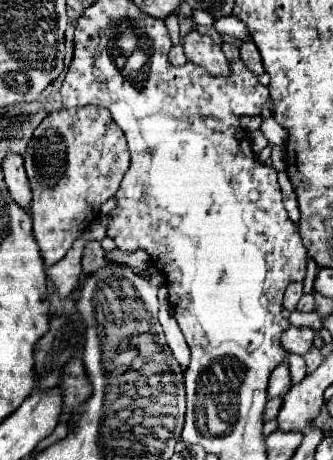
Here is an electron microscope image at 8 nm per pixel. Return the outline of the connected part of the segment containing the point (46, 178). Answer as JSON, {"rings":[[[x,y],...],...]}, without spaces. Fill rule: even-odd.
{"rings":[[[101,106],[53,110],[33,132],[25,152],[25,170],[33,192],[29,206],[33,236],[45,266],[53,266],[99,218],[101,204],[117,192],[123,174],[129,170],[127,140]]]}

